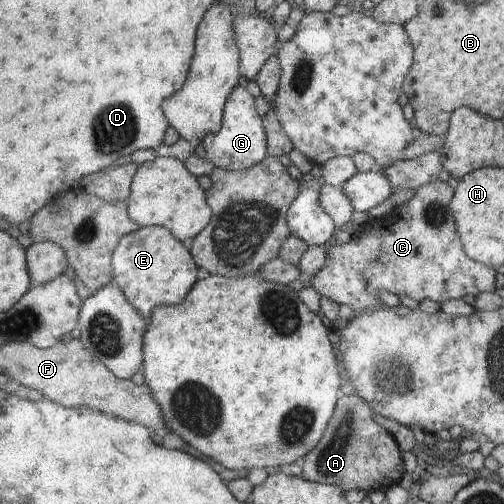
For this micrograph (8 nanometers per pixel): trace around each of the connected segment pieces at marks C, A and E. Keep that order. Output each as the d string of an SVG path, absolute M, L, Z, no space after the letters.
M438 179L416 188L415 194L407 202L396 207L390 216L368 220L347 243L330 247L323 266L311 276L310 286L319 296L327 297L338 305L345 304L354 312L381 307L381 292L395 294L397 298L407 296L418 303L425 298L442 303L463 298L465 295L476 297L478 294L493 293L496 289L495 269L473 262L463 254L453 217L449 212L453 192L454 189L448 183Z
M340 394L319 442L302 458L300 477L307 482L348 490L385 491L399 484L405 468L395 439L373 421L373 412L359 396Z
M163 226L141 227L137 232L122 238L115 249L112 264L114 282L147 319L159 306L182 303L199 280L198 264L190 249L183 246L170 228Z

